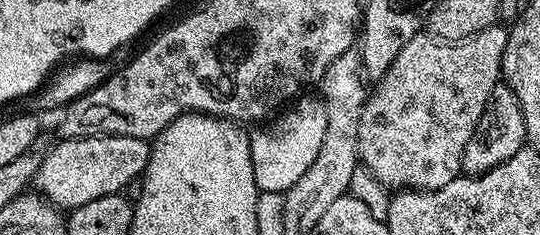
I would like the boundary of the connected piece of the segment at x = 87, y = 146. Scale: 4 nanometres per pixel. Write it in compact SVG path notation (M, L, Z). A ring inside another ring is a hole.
M73 137L57 142L38 167L34 185L40 188L39 196L49 206L61 211L71 211L102 199L102 195L127 190L127 185L143 174L150 148L148 141L133 137Z

